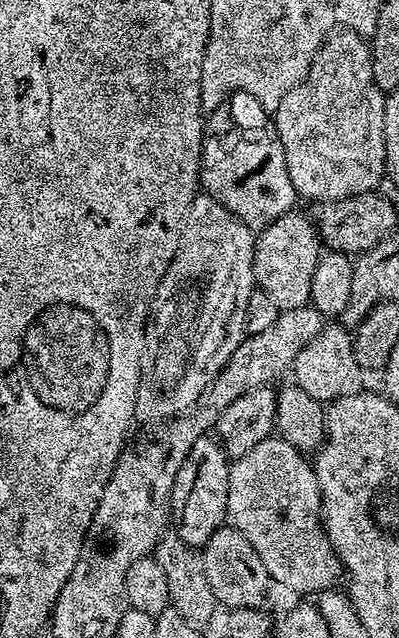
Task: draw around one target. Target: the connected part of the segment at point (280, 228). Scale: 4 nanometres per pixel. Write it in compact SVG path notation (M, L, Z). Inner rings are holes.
M296 208L285 212L285 216L279 216L273 224L262 227L255 240L255 285L258 289L264 290L266 294L273 296L280 311L301 308L310 303L314 273L317 272L321 259L321 251L319 252L321 239L318 229L312 215L302 214L301 210Z

